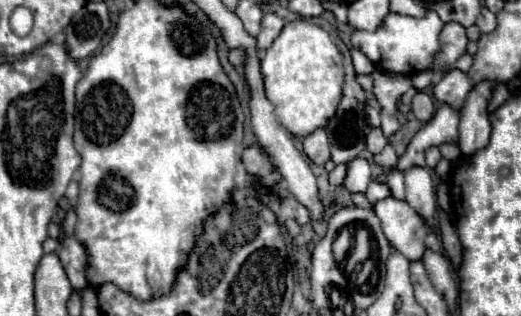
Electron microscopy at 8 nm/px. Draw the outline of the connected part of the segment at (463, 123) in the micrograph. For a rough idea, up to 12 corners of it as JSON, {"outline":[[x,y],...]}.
{"outline":[[478,83],[460,113],[458,147],[472,157],[490,141],[494,83]]}

